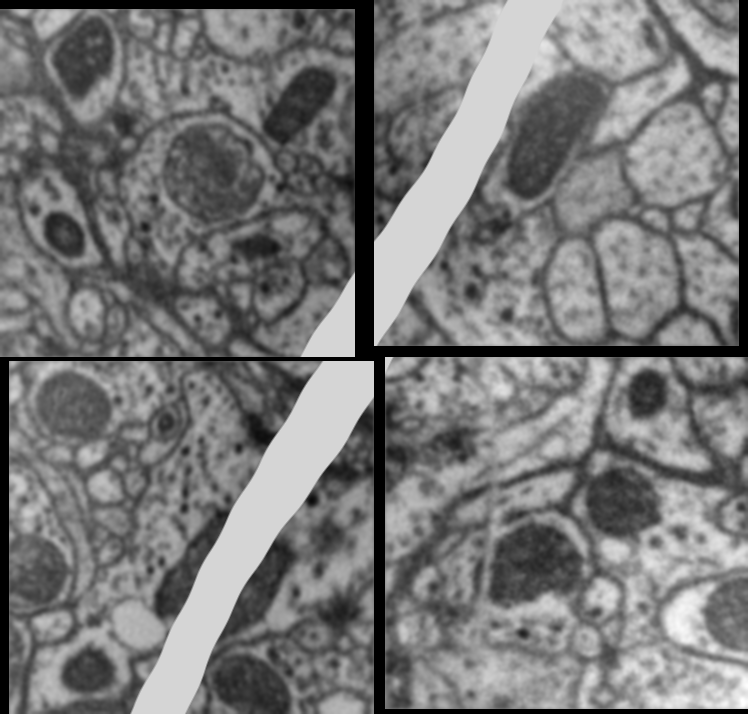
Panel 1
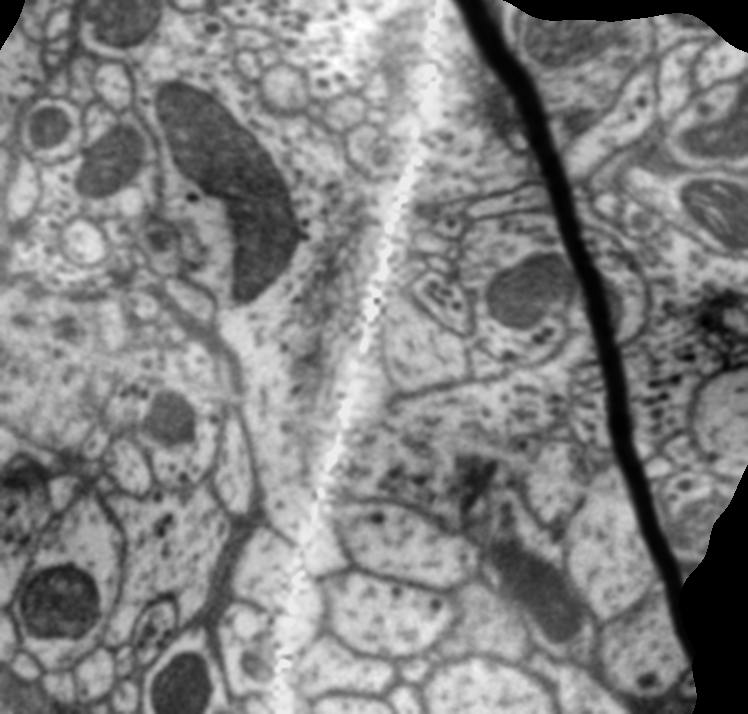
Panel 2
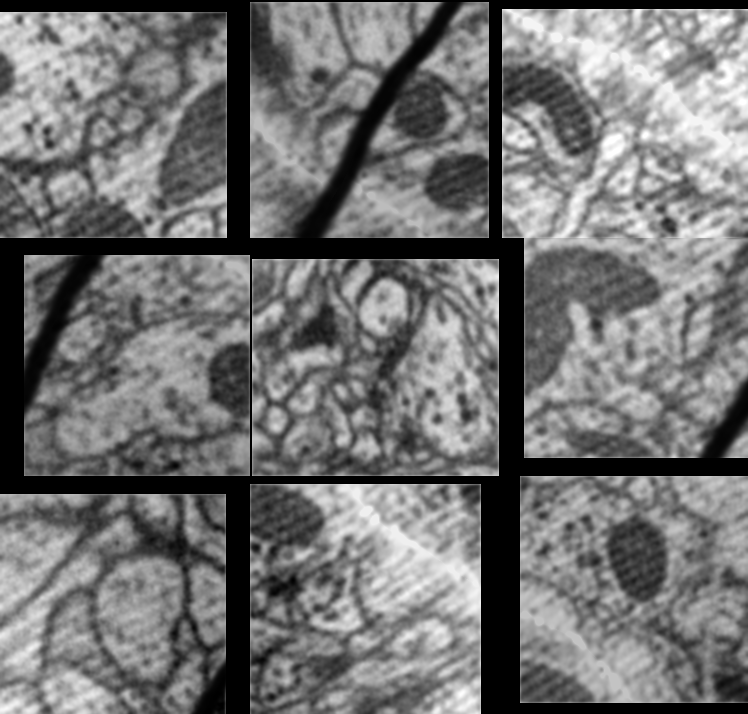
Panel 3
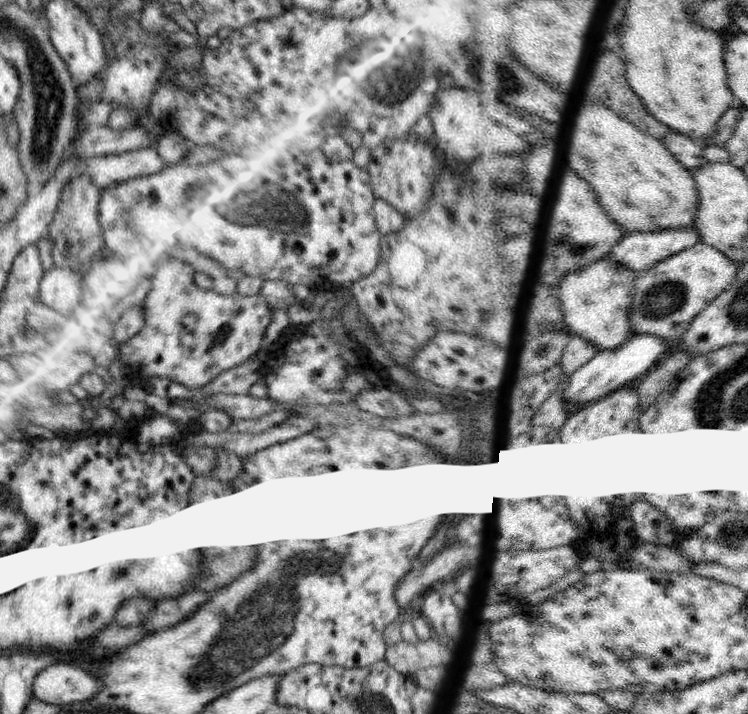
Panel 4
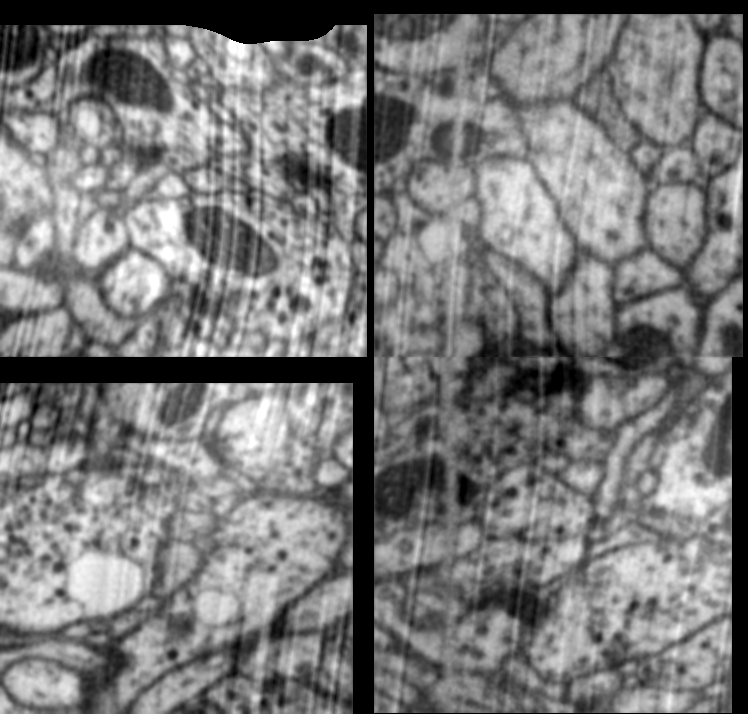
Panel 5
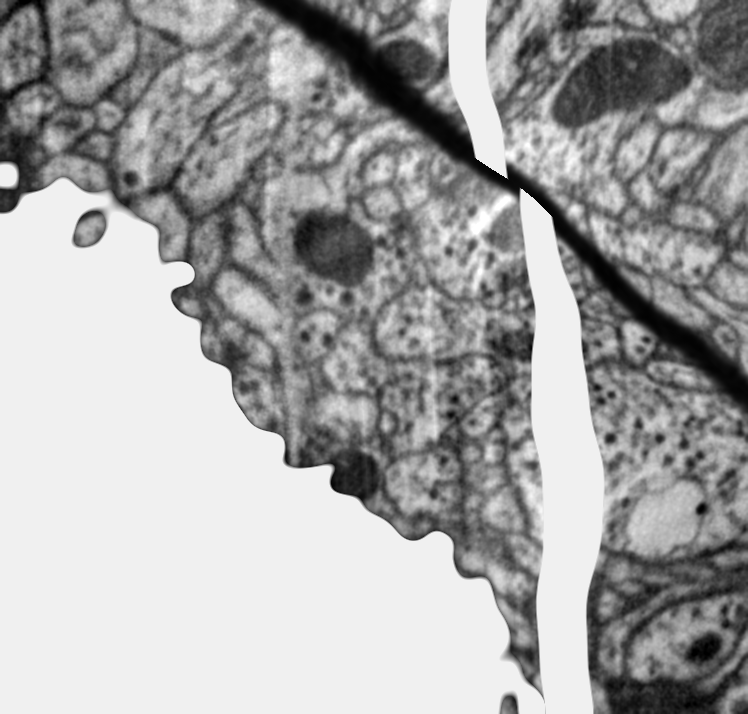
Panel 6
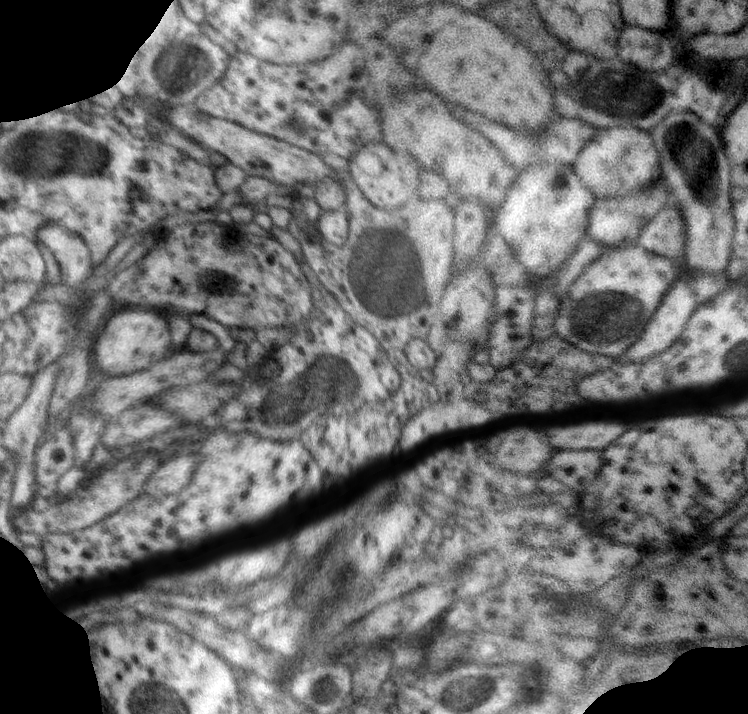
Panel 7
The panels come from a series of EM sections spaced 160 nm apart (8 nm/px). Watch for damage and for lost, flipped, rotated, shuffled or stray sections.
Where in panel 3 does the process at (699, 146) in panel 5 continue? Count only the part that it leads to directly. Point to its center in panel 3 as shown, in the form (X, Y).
(182, 700)

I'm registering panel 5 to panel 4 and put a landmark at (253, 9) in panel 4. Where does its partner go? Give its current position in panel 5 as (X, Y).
(247, 61)

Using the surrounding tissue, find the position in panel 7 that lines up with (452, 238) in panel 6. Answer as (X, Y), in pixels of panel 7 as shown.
(292, 274)

